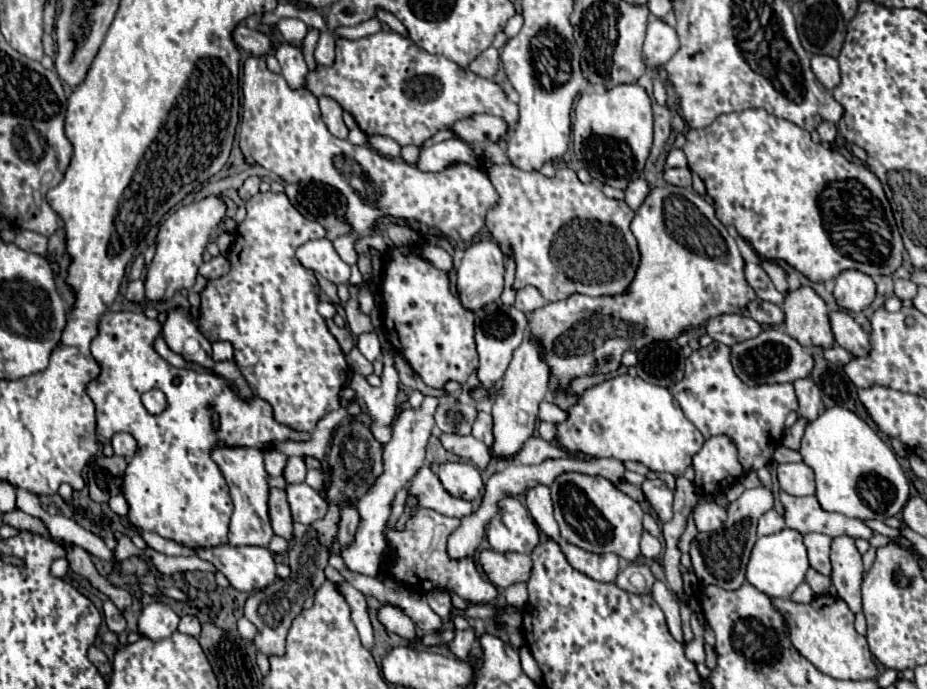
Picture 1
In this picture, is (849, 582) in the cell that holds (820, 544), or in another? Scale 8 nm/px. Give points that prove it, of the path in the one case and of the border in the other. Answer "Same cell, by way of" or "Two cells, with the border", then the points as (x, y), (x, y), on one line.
Two cells, with the border (830, 577), (830, 574), (832, 573), (830, 552), (833, 538)

